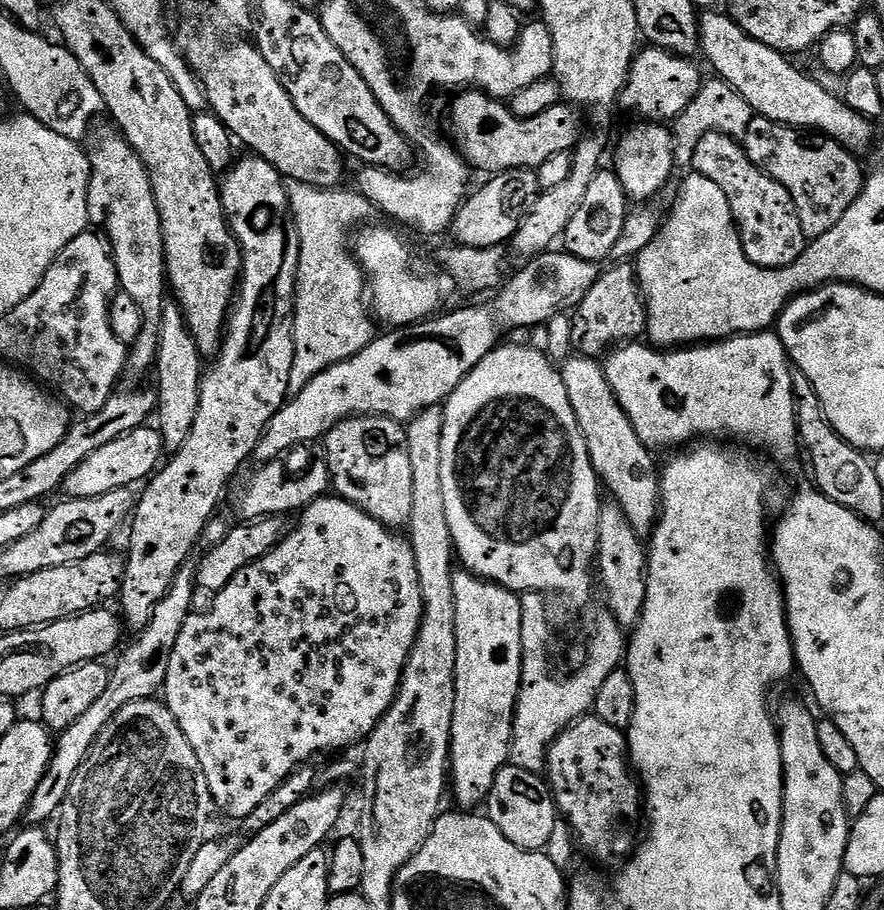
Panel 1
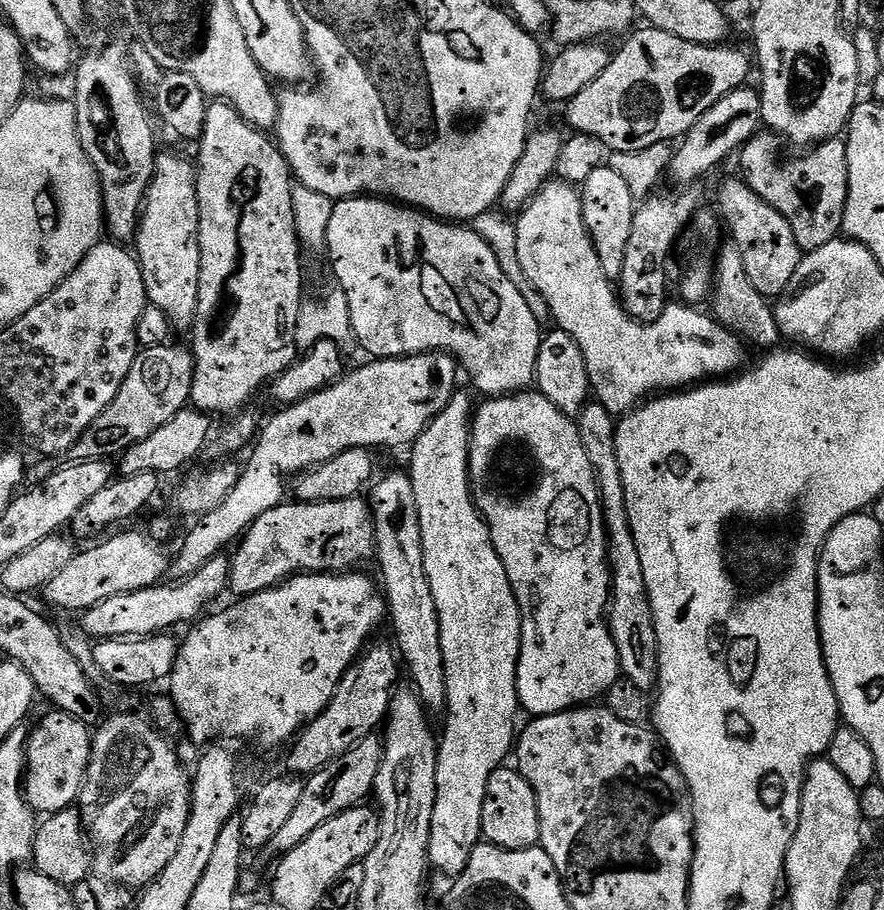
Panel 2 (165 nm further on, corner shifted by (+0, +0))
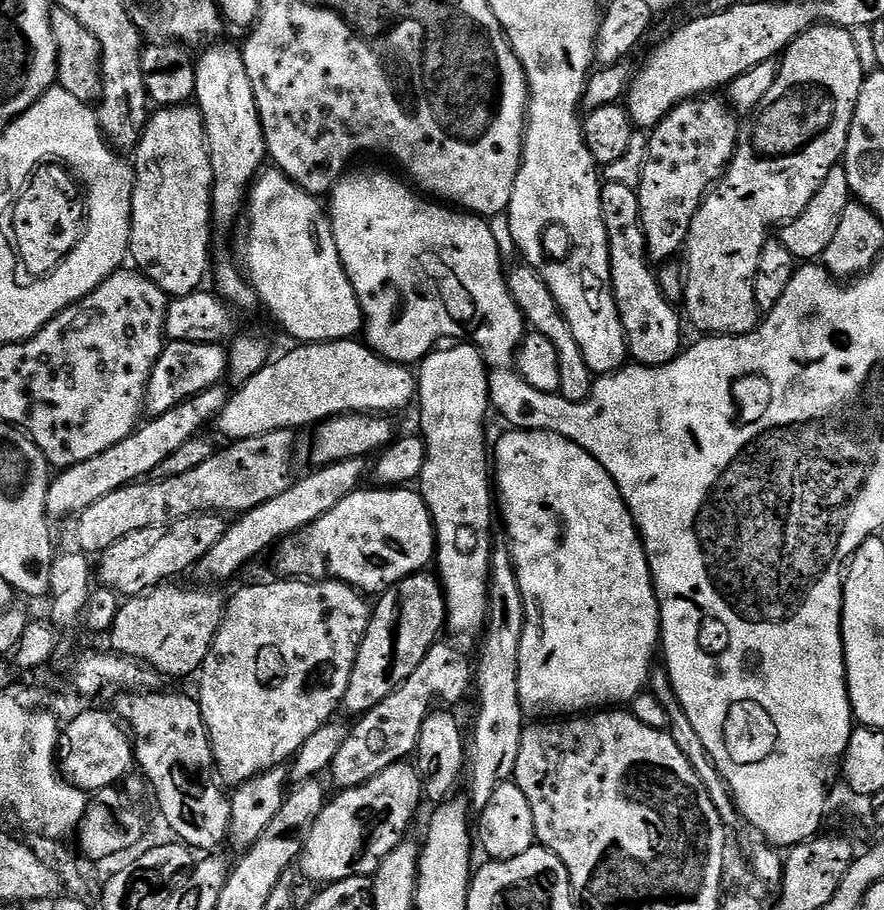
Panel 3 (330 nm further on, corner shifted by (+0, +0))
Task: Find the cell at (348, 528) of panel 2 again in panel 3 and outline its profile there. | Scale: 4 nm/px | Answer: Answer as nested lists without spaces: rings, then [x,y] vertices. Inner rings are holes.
[[[367,486],[350,493],[334,510],[322,514],[301,532],[275,545],[276,568],[281,577],[294,580],[340,580],[358,592],[383,594],[402,578],[422,572],[433,563],[436,554],[436,527],[432,514],[419,491],[408,486]]]

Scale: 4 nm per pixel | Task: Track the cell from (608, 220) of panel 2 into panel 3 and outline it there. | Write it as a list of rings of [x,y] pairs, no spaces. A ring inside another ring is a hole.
[[[605,183],[600,190],[600,201],[602,222],[608,235],[608,265],[612,275],[612,293],[624,327],[627,355],[637,364],[669,364],[682,351],[682,316],[672,309],[675,308],[673,301],[665,298],[657,273],[649,261],[648,239],[643,234],[637,189]]]

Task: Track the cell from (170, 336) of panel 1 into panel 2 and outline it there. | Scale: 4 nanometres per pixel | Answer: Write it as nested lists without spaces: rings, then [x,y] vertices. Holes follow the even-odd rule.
[[[161,151],[156,157],[156,175],[144,199],[144,211],[140,213],[140,226],[134,237],[134,255],[140,262],[142,278],[146,286],[148,303],[162,310],[173,329],[191,329],[198,310],[198,282],[202,270],[200,253],[200,203],[196,197],[196,168],[184,156],[176,152]]]

